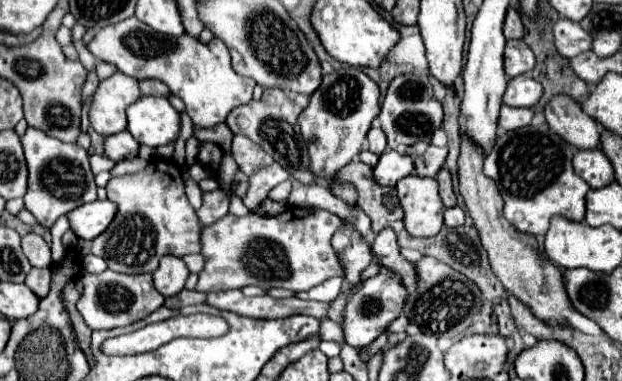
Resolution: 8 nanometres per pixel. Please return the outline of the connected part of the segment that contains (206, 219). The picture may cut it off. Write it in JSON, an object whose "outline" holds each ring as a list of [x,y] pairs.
{"outline":[[[221,189],[211,191],[211,193],[203,193],[203,205],[197,211],[197,217],[199,217],[201,225],[211,225],[219,217],[227,215],[227,207],[229,207],[229,197]]]}

